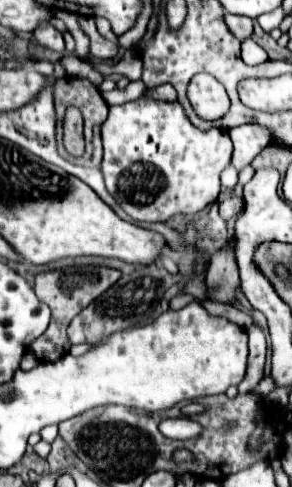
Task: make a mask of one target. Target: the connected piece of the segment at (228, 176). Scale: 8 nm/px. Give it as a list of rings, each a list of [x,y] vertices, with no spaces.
[[[230,164],[221,174],[221,185],[225,187],[234,187],[238,182],[238,171]]]

